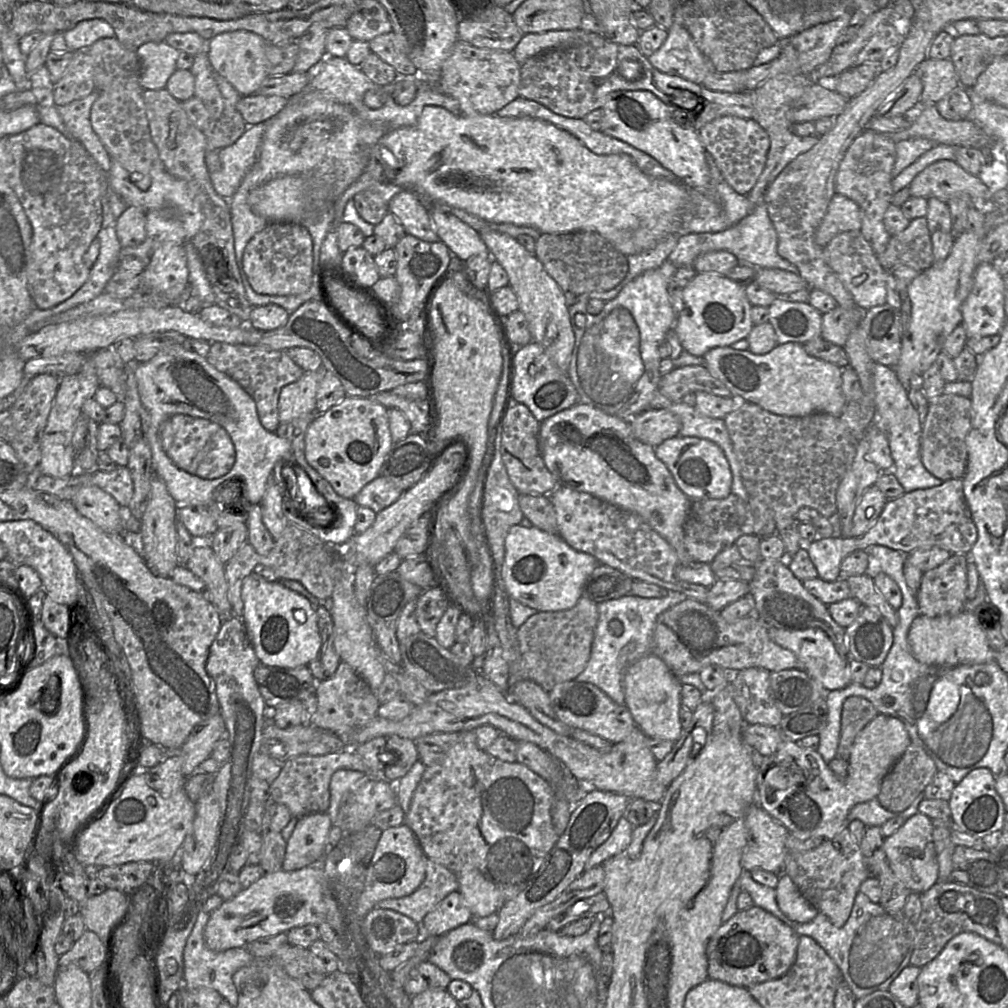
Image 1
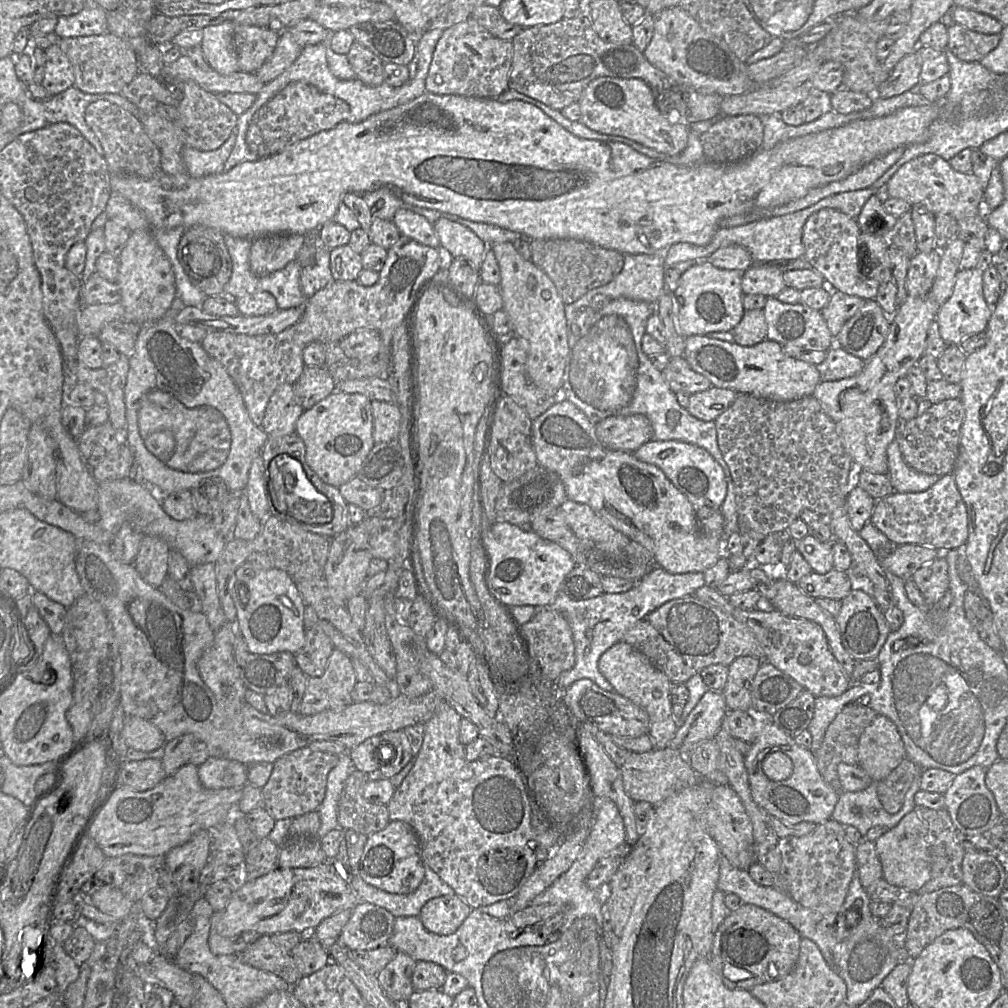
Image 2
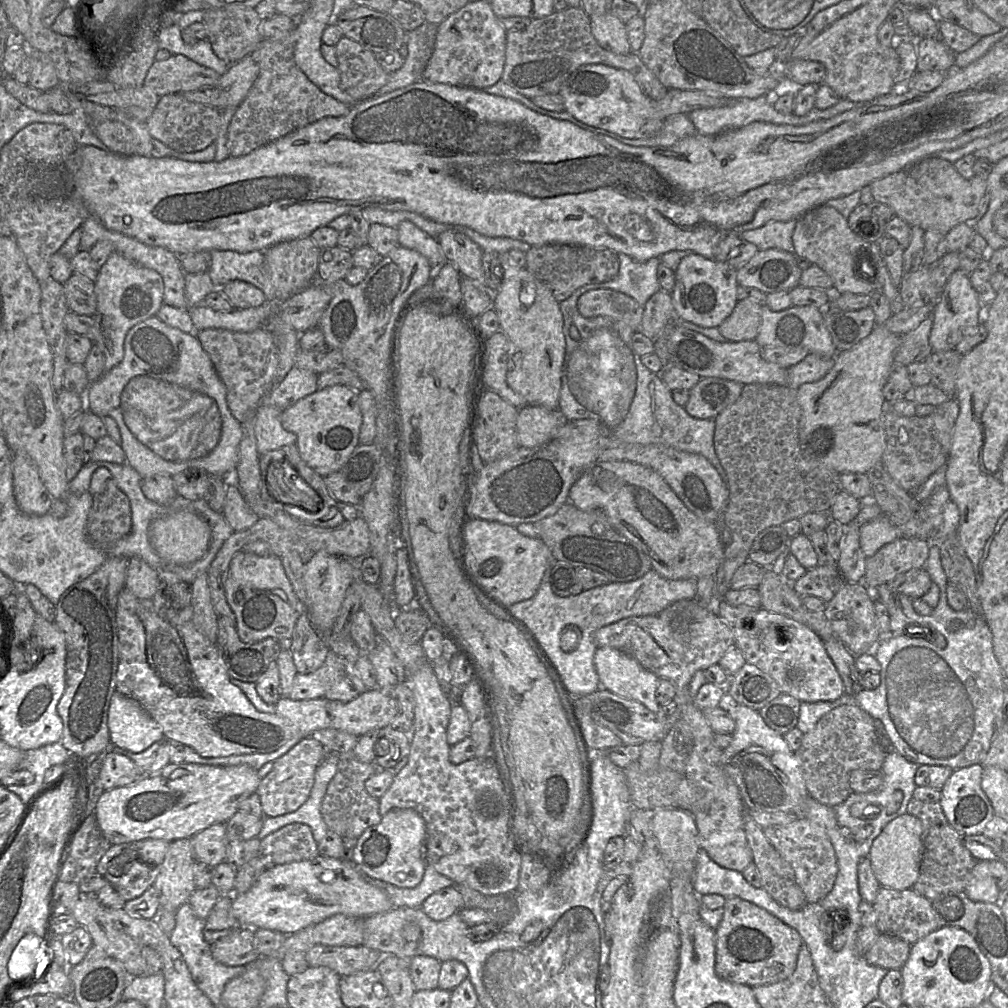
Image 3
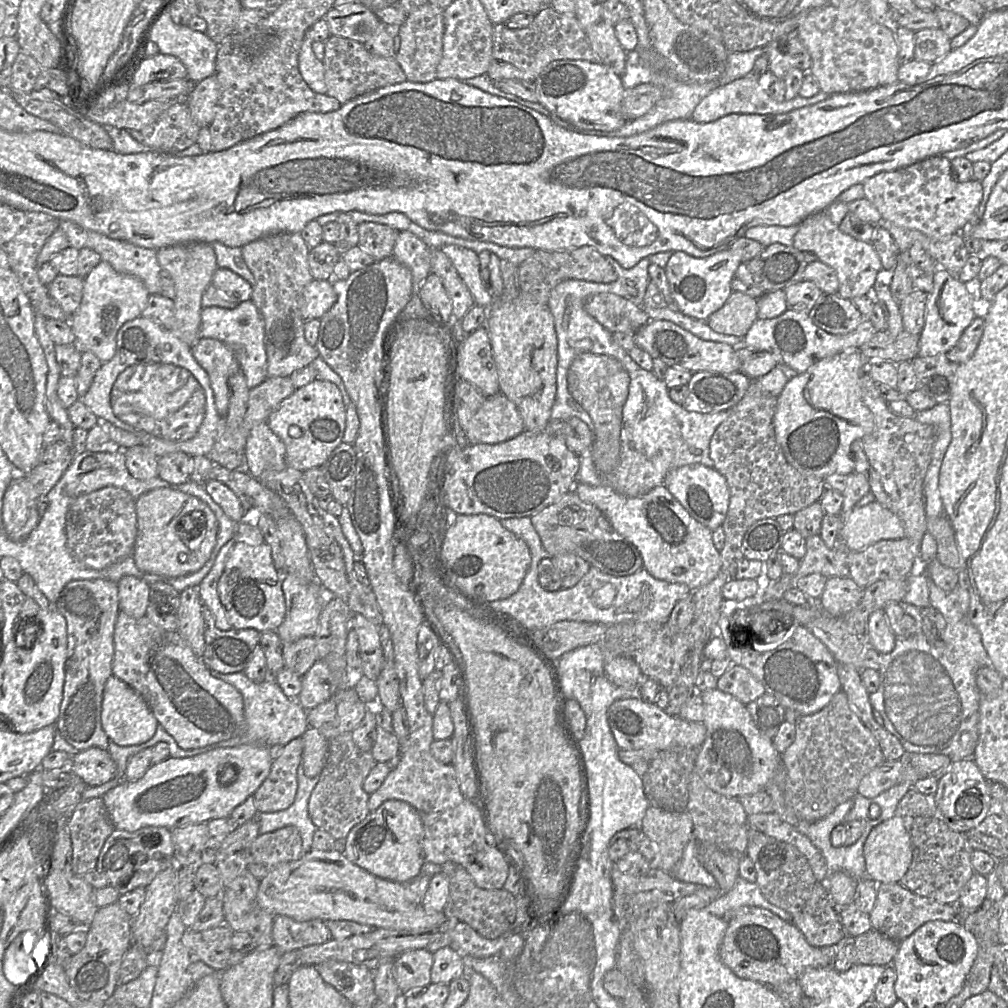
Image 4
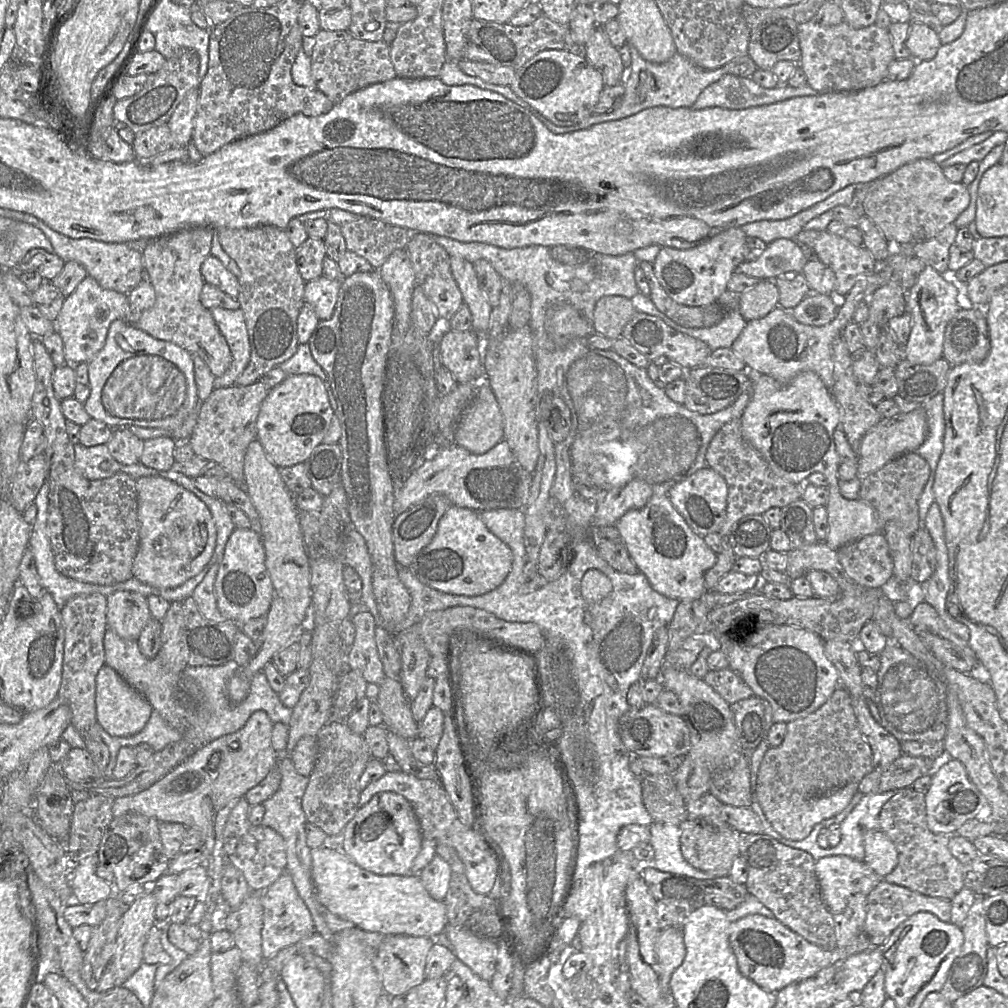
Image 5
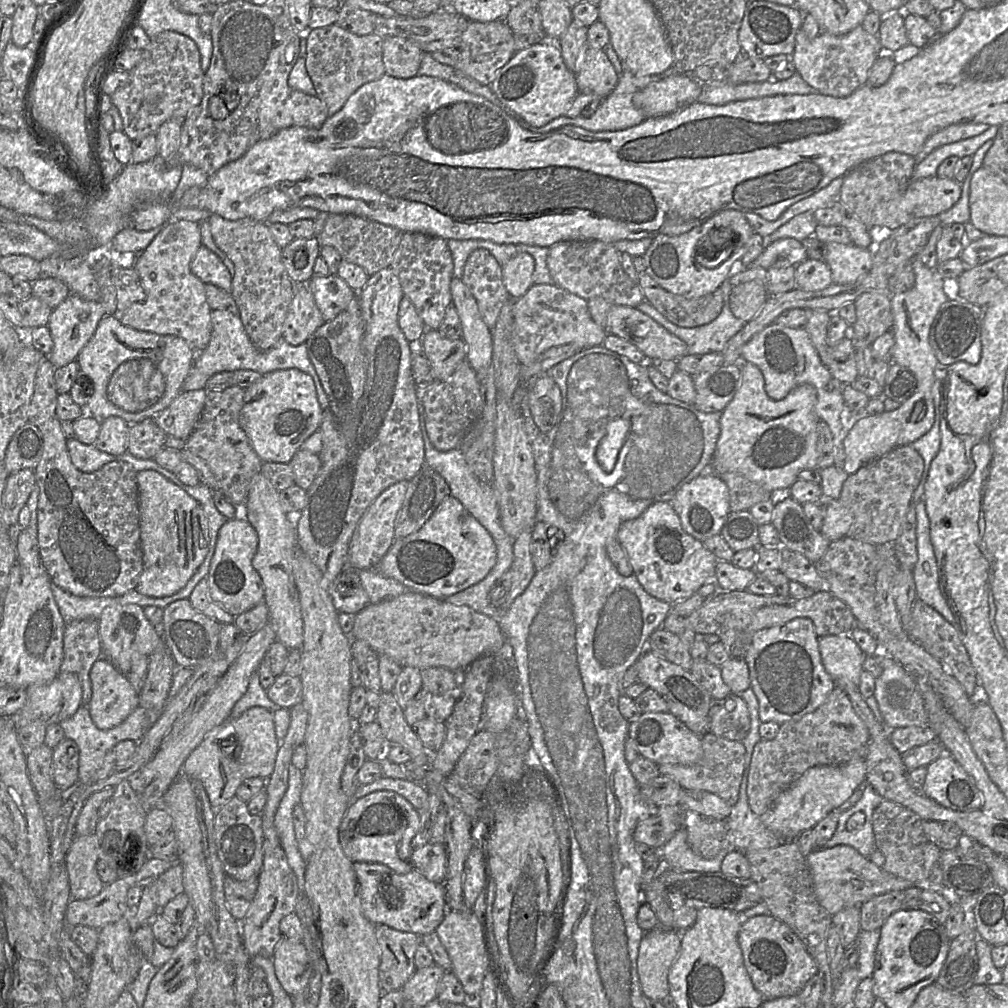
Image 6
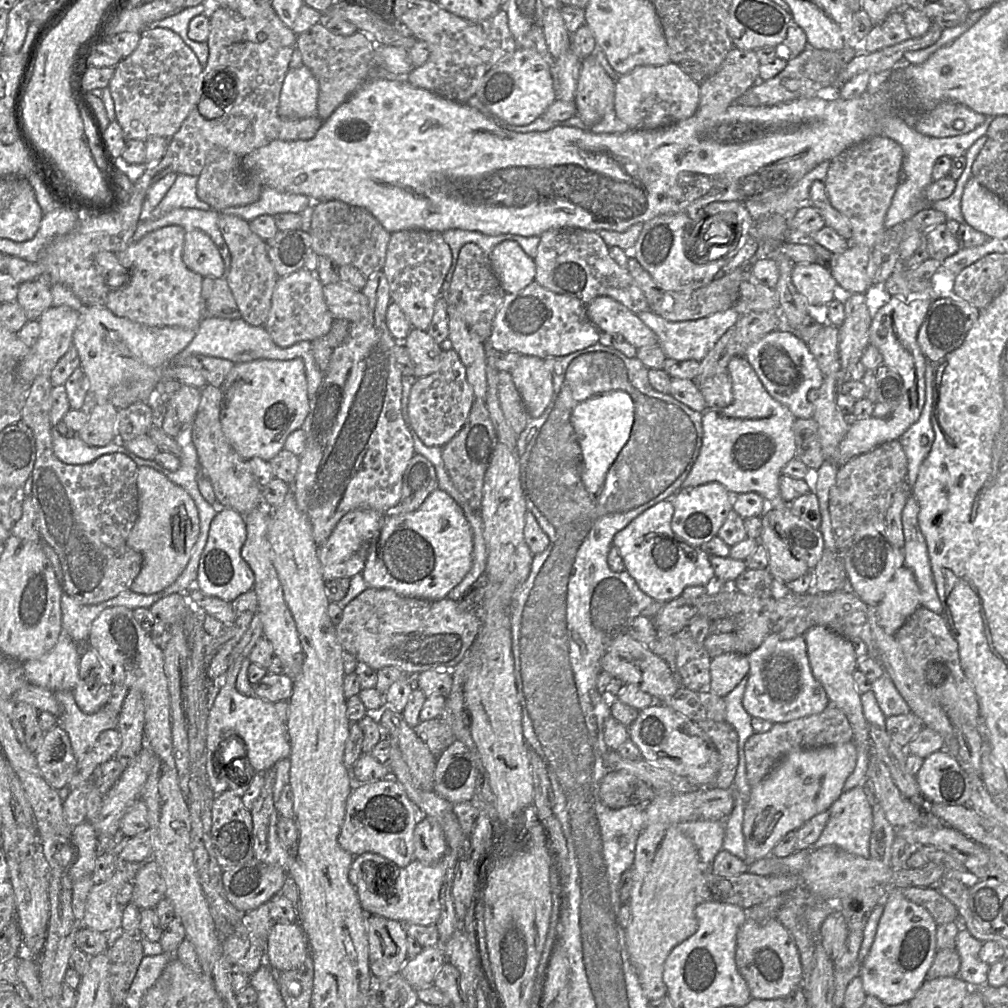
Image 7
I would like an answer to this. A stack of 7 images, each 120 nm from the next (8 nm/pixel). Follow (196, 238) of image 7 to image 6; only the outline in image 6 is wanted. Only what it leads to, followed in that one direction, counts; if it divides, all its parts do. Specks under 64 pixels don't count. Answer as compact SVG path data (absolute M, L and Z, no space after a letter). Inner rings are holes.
M201 245L190 263L191 272L204 284L211 283L232 292L232 276L222 260L206 246Z

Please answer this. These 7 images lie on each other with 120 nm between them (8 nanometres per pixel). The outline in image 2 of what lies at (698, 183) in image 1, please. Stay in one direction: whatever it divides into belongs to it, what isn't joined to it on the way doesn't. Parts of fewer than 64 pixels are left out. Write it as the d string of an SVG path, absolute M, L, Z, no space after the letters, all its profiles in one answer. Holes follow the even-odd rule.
M598 77L587 85L577 103L581 109L580 122L596 132L623 136L670 156L686 148L691 127L687 122L672 122L661 113L650 86L641 79Z

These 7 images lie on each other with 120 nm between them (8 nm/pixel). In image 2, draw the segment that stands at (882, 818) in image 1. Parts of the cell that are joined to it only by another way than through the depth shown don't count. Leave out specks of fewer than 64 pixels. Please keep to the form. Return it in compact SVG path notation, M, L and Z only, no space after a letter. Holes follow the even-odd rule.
M916 777L905 794L901 809L895 813L888 813L877 795L878 782L860 791L839 793L839 800L835 805L831 819L842 825L854 826L864 837L868 830L875 826L892 828L908 813L916 808L914 795L921 790L920 777Z

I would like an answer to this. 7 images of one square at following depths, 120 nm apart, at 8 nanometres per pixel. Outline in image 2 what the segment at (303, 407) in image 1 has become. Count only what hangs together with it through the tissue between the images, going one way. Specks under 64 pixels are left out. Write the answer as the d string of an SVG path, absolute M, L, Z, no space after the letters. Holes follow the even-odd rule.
M282 384L271 395L260 427L269 436L295 433L296 422L304 411L293 384Z

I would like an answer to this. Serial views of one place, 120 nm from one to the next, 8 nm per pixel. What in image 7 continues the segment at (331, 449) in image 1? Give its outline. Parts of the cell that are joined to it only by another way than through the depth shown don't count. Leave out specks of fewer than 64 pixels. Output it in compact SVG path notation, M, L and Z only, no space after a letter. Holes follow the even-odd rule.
M300 358L234 363L221 387L224 394L222 430L244 459L257 457L269 461L275 457L284 449L288 436L302 427L309 413L308 384Z

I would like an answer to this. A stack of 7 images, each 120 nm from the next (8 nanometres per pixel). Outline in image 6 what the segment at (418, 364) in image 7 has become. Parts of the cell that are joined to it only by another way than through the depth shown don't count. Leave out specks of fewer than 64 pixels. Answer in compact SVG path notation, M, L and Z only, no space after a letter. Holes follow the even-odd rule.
M426 329L421 342L435 380L447 379L462 362L467 361L466 345L462 338L448 338L438 330Z

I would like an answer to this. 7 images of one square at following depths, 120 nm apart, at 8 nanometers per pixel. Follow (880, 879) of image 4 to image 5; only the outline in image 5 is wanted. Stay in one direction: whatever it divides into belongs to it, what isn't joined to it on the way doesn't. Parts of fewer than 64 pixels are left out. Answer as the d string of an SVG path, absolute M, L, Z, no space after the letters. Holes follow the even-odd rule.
M880 829L863 833L864 862L881 878L890 874L898 864L898 853L893 842Z

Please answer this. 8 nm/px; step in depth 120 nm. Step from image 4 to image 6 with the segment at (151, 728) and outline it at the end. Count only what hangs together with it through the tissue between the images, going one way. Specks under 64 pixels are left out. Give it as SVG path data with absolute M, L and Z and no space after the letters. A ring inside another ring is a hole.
M107 658L97 659L90 670L92 696L87 705L97 728L113 728L139 706L139 693Z

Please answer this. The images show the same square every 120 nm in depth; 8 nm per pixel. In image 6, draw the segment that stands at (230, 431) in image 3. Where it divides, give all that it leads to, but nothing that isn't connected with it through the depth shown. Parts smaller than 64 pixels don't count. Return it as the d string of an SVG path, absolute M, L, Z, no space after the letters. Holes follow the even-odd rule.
M113 314L105 315L77 357L80 370L92 382L92 395L87 401L87 414L99 423L110 416L118 416L127 423L152 417L165 409L182 392L182 383L190 371L195 353L180 337L137 330L122 324Z

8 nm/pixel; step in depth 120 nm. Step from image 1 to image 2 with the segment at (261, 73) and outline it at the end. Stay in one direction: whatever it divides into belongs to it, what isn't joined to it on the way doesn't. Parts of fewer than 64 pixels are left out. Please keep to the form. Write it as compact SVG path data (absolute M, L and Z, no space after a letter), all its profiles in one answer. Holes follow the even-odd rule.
M225 22L203 29L201 49L208 64L221 75L239 71L233 44L236 23Z

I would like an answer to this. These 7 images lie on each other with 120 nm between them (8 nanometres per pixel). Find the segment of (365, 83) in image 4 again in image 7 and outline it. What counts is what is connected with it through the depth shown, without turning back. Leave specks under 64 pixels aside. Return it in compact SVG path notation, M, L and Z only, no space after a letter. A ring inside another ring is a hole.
M317 23L307 31L297 35L296 48L302 56L302 63L310 69L319 83L317 116L325 121L357 89L369 80L374 69L374 53L377 44L365 32L342 36L330 32Z

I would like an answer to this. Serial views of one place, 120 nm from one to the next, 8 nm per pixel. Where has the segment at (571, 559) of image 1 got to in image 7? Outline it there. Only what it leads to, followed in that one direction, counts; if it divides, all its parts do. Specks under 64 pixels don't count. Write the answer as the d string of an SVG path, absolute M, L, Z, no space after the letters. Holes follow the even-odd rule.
M436 489L416 511L384 515L361 575L368 588L387 588L404 596L441 600L468 574L473 553L473 531L463 509L445 491Z

